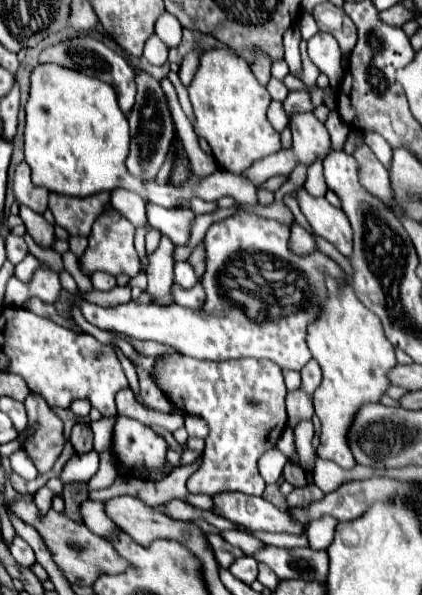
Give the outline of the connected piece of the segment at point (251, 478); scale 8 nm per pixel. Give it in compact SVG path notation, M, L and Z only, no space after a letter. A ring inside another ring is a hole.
M171 353L155 357L151 379L179 411L205 419L209 427L201 469L187 479L189 493L209 495L241 491L247 495L261 495L265 481L257 461L265 451L277 445L287 427L287 387L283 381L283 369L267 359L215 363ZM251 399L255 399L255 405Z

